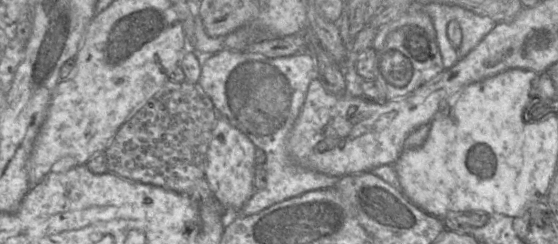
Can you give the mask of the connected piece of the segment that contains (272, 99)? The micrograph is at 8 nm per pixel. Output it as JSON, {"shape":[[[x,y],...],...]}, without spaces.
{"shape":[[[243,29],[228,34],[225,39],[223,51],[207,59],[201,67],[199,85],[213,102],[217,112],[245,134],[250,141],[266,154],[266,185],[263,189],[255,189],[252,196],[239,211],[226,211],[227,224],[238,216],[247,216],[258,213],[276,203],[292,197],[300,196],[306,192],[332,188],[340,177],[327,175],[295,163],[287,149],[289,134],[304,105],[309,84],[316,77],[316,65],[313,56],[308,52],[298,53],[289,57],[269,58],[258,53],[248,53],[246,48],[247,35]]]}

